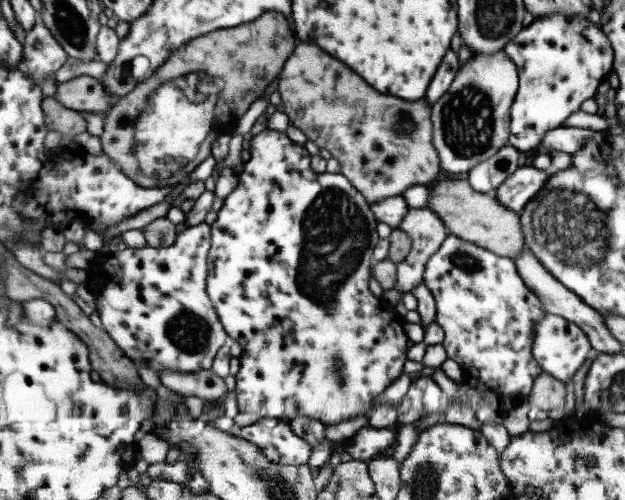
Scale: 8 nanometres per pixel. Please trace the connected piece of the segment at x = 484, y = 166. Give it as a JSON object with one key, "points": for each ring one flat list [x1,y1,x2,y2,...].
{"points":[[505,145,489,160,480,162,468,172,468,181,476,191,494,194,502,184,519,168,519,149]]}

